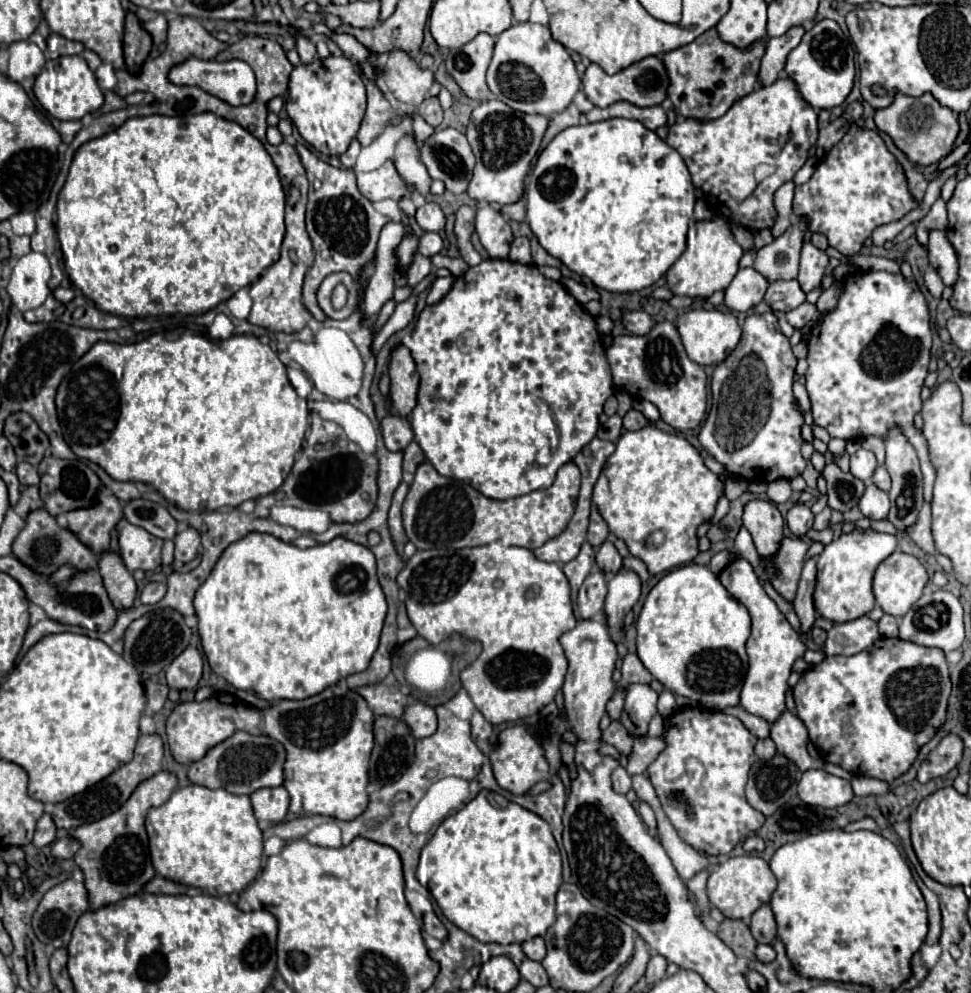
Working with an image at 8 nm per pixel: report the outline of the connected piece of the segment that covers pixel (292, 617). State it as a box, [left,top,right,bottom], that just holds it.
[194,533,388,701]

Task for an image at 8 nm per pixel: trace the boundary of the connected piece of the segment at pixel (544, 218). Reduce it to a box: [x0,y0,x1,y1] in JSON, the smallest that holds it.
[526,119,696,293]

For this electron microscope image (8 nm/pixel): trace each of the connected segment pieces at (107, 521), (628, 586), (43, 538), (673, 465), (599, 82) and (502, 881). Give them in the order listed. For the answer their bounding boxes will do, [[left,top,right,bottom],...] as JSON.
[[66,491,122,555],[604,569,642,643],[12,509,98,573],[592,425,724,573],[582,57,670,107],[416,791,562,943]]

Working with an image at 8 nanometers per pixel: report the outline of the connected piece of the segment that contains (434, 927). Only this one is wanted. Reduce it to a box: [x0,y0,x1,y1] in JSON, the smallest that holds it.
[422,913,448,941]

